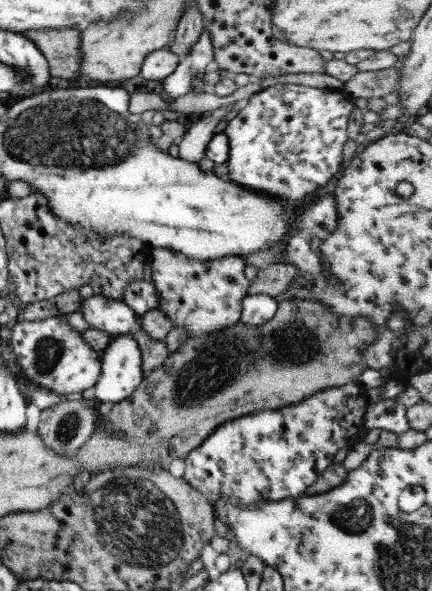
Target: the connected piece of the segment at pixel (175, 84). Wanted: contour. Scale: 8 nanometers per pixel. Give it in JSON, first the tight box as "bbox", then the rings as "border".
{"bbox":[160,30,215,99],"border":[[[203,30],[189,55],[182,57],[176,69],[160,81],[165,96],[175,99],[189,93],[192,90],[192,80],[205,74],[205,68],[215,60],[214,56],[210,32]]]}

